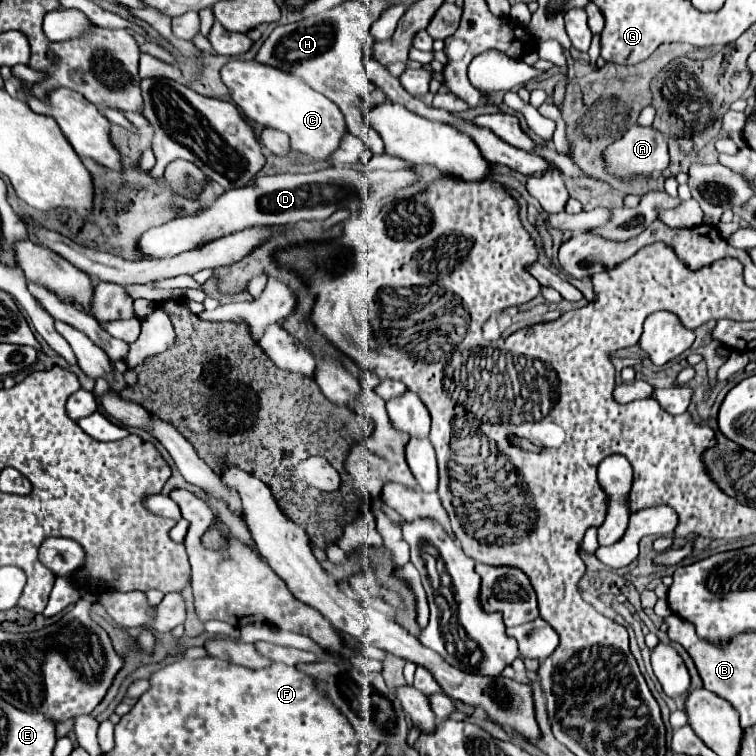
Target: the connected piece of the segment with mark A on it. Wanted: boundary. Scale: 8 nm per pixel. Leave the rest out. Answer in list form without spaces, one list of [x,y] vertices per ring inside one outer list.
[[[633,125],[619,141],[607,147],[605,151],[607,167],[611,173],[615,173],[621,179],[631,179],[633,175],[653,175],[655,171],[663,171],[669,165],[669,151],[665,137],[653,129],[653,127],[641,127]]]

